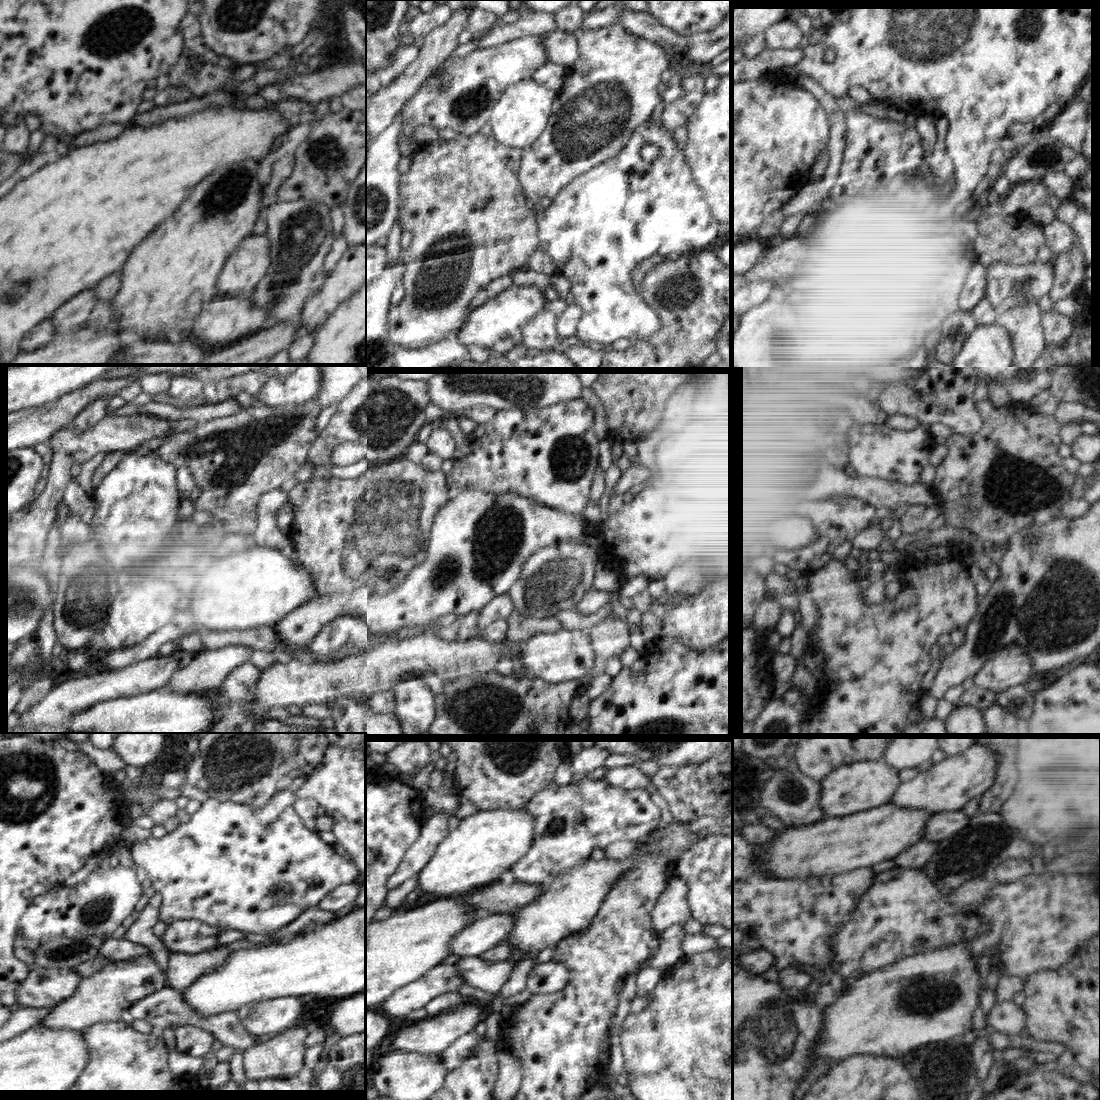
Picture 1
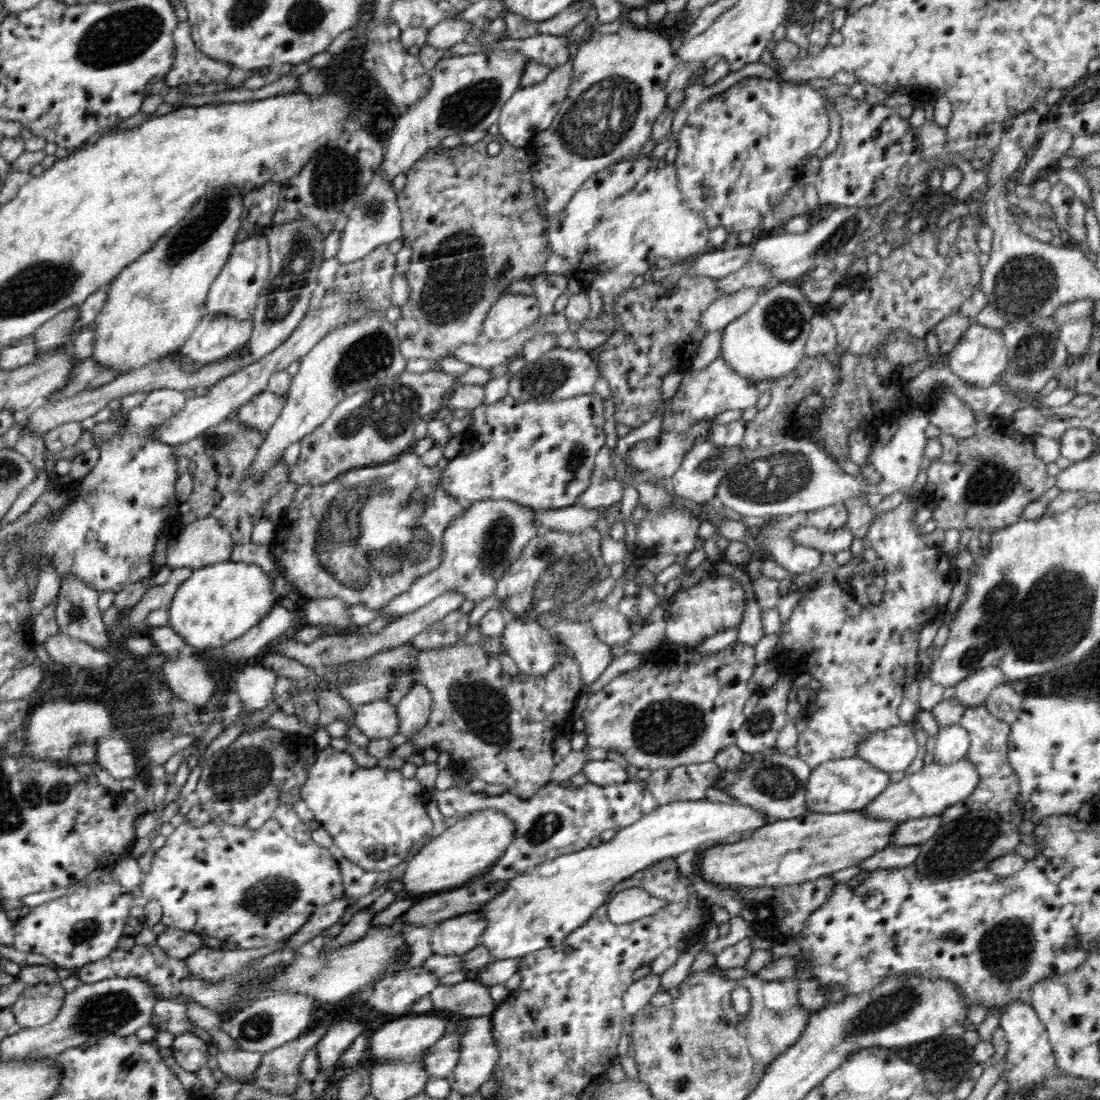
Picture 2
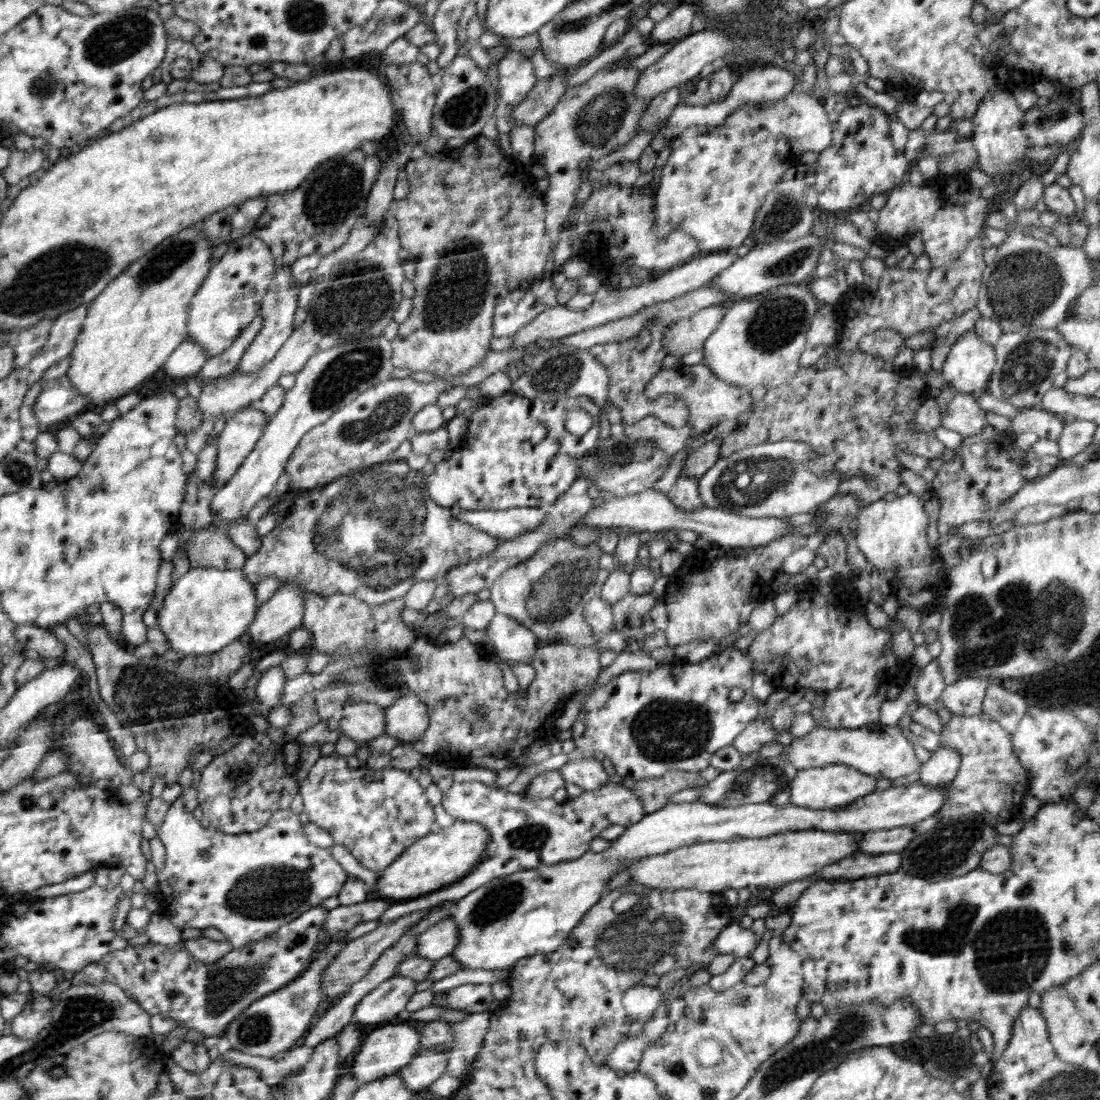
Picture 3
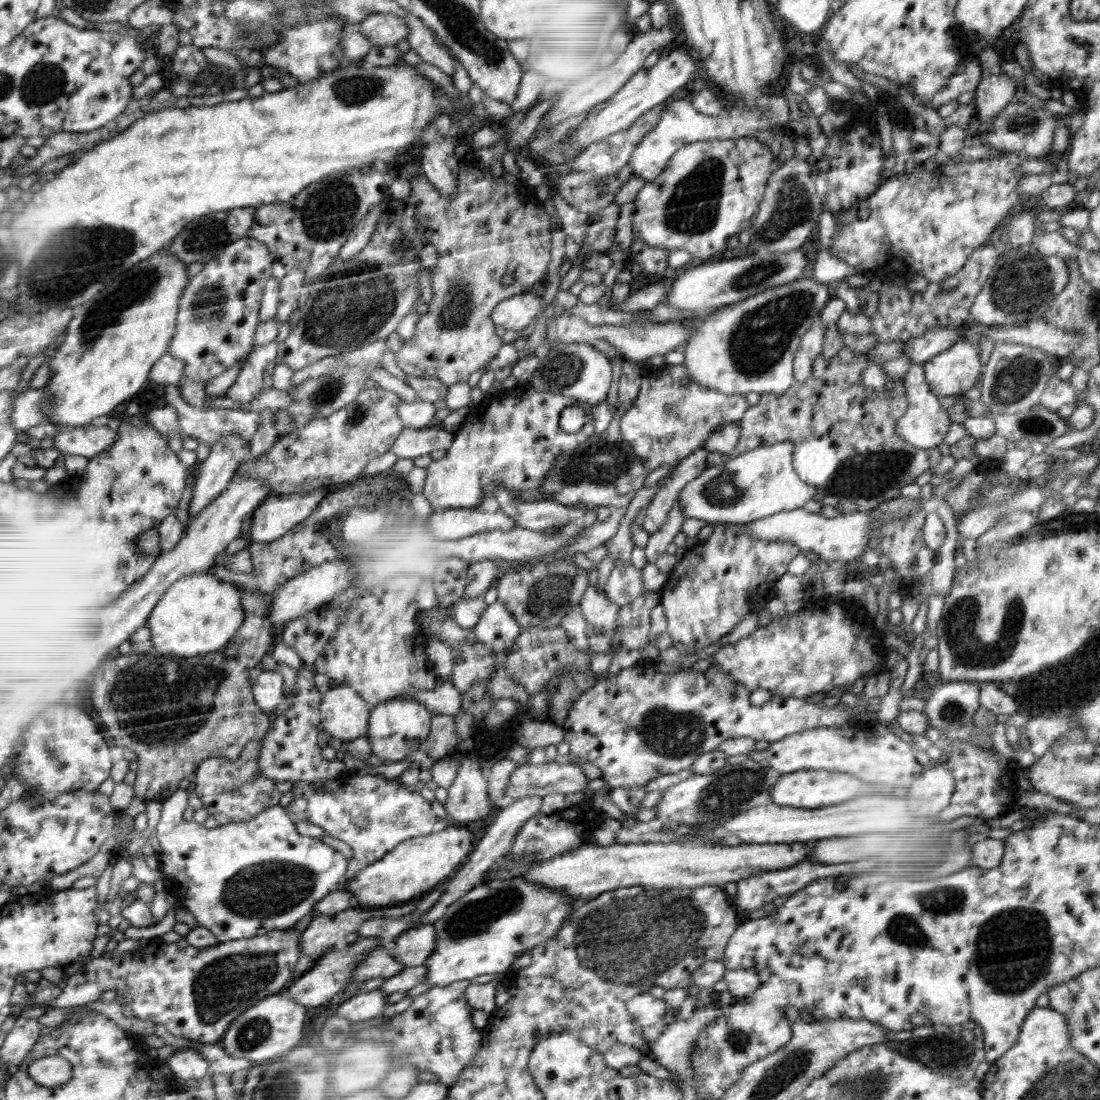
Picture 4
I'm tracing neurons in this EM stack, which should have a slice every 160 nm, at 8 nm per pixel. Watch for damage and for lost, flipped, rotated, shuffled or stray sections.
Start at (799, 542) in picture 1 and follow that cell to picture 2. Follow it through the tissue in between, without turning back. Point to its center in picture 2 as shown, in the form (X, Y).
(833, 542)

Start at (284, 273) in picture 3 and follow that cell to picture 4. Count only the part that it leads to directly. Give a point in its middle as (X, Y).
(247, 388)

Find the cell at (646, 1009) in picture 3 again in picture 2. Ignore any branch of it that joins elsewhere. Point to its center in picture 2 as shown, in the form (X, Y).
(640, 993)

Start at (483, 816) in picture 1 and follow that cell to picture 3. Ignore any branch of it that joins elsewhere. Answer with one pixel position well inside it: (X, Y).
(439, 860)

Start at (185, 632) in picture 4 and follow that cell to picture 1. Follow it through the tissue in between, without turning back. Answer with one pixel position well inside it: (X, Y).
(257, 587)

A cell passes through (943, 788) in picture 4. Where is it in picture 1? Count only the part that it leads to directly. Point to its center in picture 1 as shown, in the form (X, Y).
(965, 727)

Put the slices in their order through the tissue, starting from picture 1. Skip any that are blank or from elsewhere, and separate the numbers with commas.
1, 2, 3, 4

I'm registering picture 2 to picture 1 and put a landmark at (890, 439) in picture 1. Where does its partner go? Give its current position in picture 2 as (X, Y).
(881, 440)

